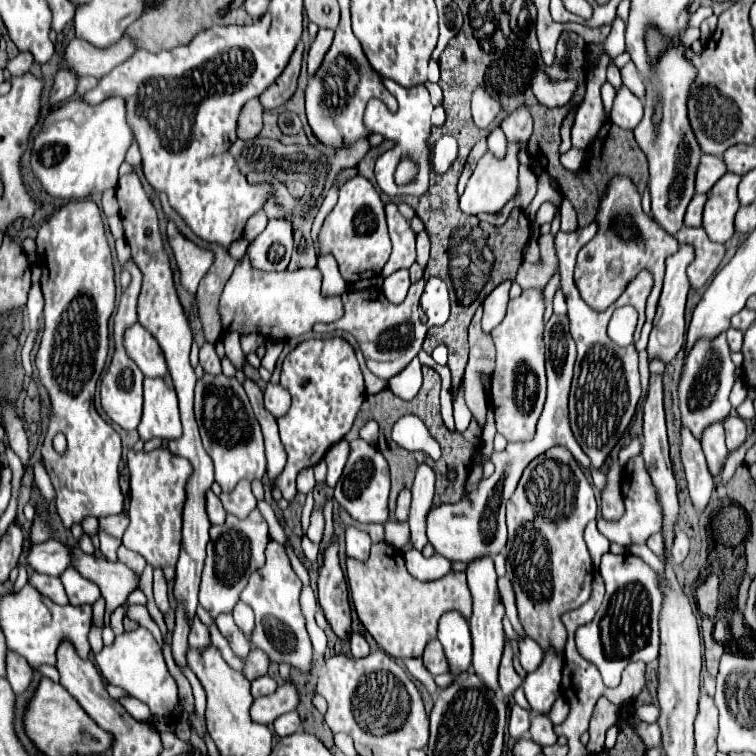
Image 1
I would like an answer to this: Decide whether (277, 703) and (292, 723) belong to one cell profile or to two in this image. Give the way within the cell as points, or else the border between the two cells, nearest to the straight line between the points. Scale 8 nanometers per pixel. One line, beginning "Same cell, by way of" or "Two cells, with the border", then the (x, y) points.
Two cells, with the border (271, 727), (273, 720), (275, 720), (275, 718), (278, 718), (279, 716), (286, 714), (287, 712), (295, 711)

